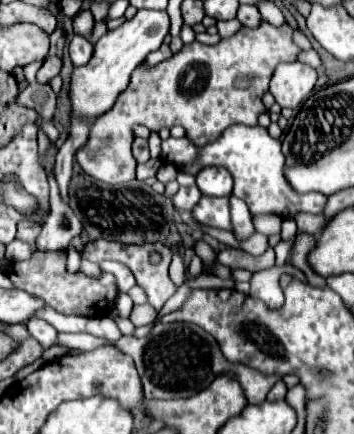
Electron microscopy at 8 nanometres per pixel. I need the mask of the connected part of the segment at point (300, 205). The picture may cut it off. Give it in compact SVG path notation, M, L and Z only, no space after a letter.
M243 124L231 126L221 134L219 140L207 144L205 148L195 148L187 138L171 136L163 140L161 156L167 162L175 164L179 170L189 172L189 174L197 174L205 166L225 166L235 180L233 196L245 200L251 214L255 216L275 214L275 216L281 216L283 220L291 220L299 212L321 214L327 202L327 196L321 192L299 194L293 188L289 188L289 182L285 180L285 174L283 174L285 156L281 154L281 140L271 138L267 128L263 126L243 126Z

